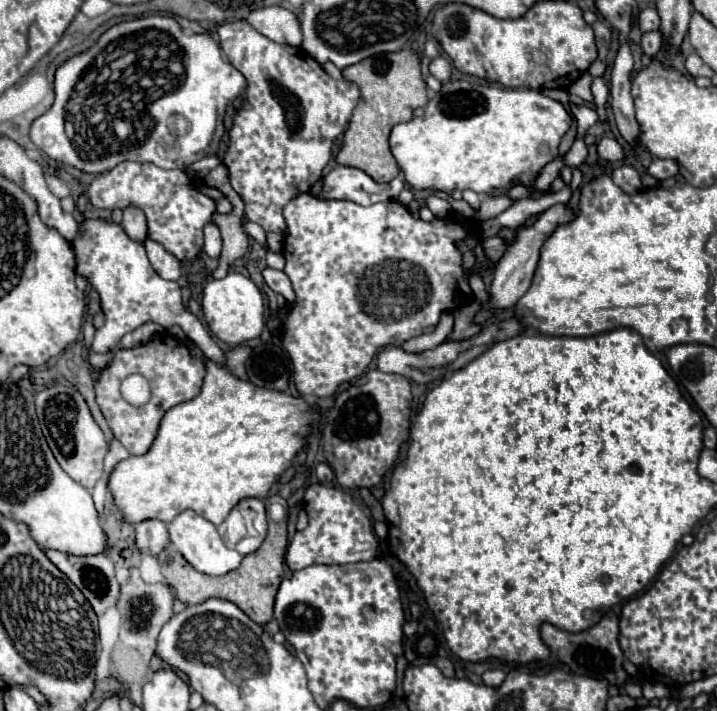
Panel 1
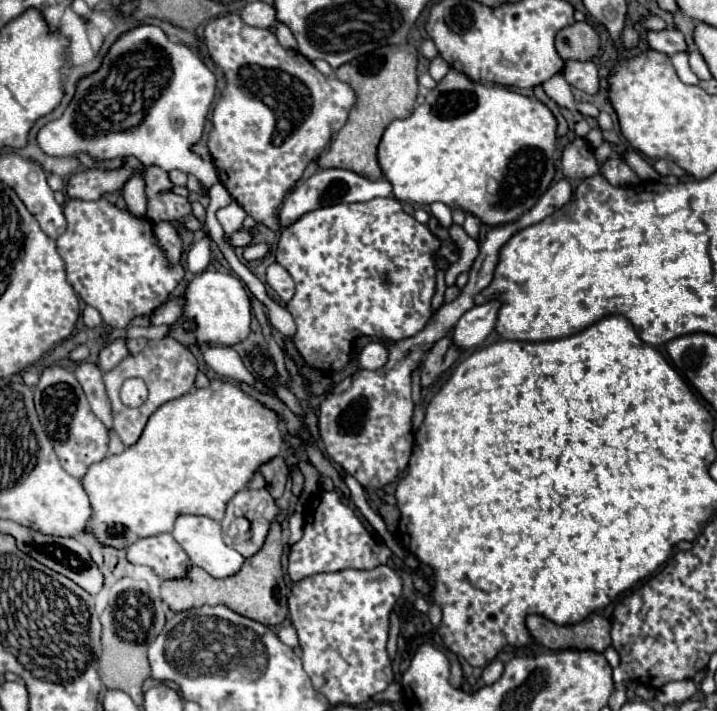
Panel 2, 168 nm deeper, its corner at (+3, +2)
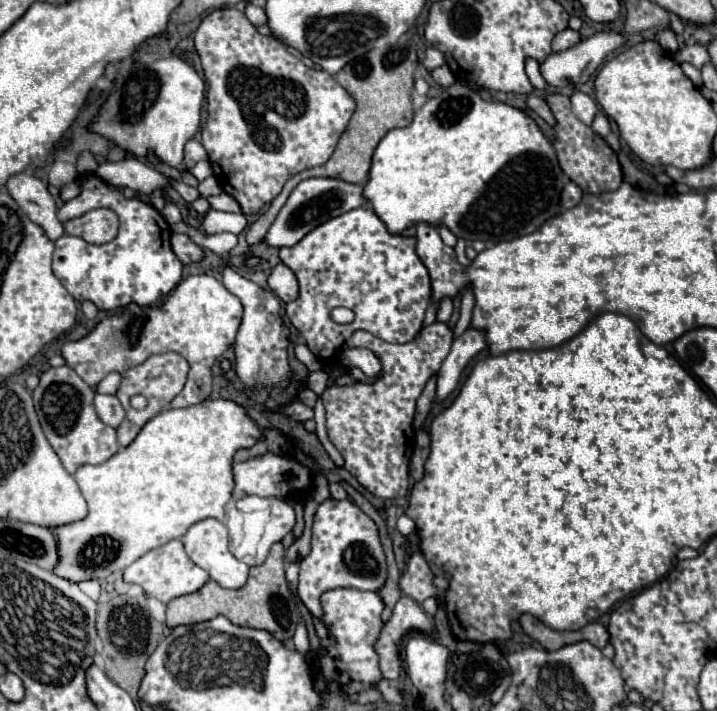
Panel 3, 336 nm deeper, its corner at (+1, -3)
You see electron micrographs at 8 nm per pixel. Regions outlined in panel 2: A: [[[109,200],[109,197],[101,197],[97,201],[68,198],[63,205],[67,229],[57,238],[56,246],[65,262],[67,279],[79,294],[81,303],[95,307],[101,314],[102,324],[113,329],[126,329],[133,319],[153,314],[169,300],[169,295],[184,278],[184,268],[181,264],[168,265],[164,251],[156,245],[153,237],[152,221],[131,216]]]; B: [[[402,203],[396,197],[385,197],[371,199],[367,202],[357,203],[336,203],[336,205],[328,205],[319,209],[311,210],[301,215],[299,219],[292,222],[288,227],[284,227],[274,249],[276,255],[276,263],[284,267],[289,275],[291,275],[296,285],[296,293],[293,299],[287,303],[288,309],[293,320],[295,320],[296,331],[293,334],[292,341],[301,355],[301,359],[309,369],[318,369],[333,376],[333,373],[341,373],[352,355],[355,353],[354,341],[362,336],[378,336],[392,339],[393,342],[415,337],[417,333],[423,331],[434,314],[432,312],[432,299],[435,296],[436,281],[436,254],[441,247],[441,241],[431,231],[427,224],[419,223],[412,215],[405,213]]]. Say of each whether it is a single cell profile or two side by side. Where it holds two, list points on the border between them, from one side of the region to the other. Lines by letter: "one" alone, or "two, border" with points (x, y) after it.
A: one
B: one

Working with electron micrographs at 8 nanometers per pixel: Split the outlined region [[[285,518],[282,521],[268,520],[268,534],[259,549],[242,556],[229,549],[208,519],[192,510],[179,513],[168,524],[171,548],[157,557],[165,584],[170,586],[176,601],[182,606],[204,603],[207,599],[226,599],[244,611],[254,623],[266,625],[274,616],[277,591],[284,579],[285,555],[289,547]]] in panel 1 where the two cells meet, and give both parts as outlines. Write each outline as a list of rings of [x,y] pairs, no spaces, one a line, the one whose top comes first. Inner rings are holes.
[[[186,510],[179,513],[176,518],[167,526],[170,534],[171,548],[180,552],[186,562],[190,563],[196,571],[210,576],[226,575],[229,571],[234,571],[243,561],[243,556],[234,549],[229,549],[222,539],[221,531],[217,531],[216,525],[213,525],[208,519],[200,517],[198,513],[192,510]]]
[[[285,518],[282,521],[268,520],[268,534],[260,545],[259,549],[243,556],[240,566],[229,571],[226,575],[210,576],[196,571],[180,552],[173,548],[165,549],[157,557],[161,567],[162,576],[165,577],[165,584],[170,586],[175,594],[176,601],[182,601],[182,606],[204,603],[207,599],[226,599],[237,605],[244,611],[254,623],[260,626],[266,625],[274,616],[274,604],[277,591],[284,579],[285,555],[289,547]]]

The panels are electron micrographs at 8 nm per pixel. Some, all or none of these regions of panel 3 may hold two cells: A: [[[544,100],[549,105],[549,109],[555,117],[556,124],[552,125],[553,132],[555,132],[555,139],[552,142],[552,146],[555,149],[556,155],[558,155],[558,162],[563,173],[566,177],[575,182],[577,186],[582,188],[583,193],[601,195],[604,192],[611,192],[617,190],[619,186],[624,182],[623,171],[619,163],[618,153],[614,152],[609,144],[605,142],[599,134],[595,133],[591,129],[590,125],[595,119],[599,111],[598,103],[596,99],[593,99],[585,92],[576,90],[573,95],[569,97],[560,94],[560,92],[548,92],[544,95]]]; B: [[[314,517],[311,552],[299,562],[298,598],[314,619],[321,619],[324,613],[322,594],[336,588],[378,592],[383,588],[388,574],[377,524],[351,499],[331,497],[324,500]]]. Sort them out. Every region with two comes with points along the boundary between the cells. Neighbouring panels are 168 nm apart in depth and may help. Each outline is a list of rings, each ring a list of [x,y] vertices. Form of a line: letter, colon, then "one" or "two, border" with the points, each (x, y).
A: two, border (570, 98), (570, 109), (589, 125)
B: one

